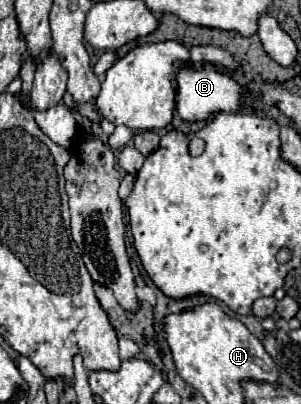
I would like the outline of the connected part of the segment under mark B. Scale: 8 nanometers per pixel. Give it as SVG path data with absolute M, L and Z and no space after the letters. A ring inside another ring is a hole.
M214 65L180 69L176 77L176 85L178 85L176 111L184 121L200 121L200 119L206 119L214 111L238 111L242 97L246 103L252 103L252 97L248 97L246 91L242 95L240 85L230 75L224 75L222 69Z

